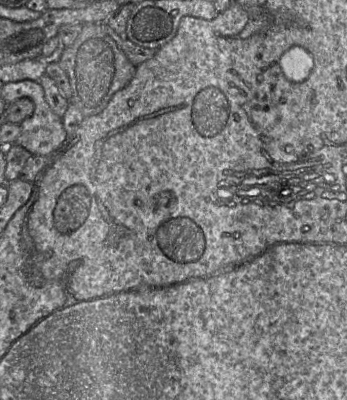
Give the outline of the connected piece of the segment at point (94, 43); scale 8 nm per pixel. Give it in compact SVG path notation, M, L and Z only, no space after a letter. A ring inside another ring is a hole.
M105 22L83 24L82 32L76 41L57 53L57 60L66 72L72 88L69 102L77 106L84 117L101 113L112 96L124 88L136 72L136 66L108 34L106 26Z

